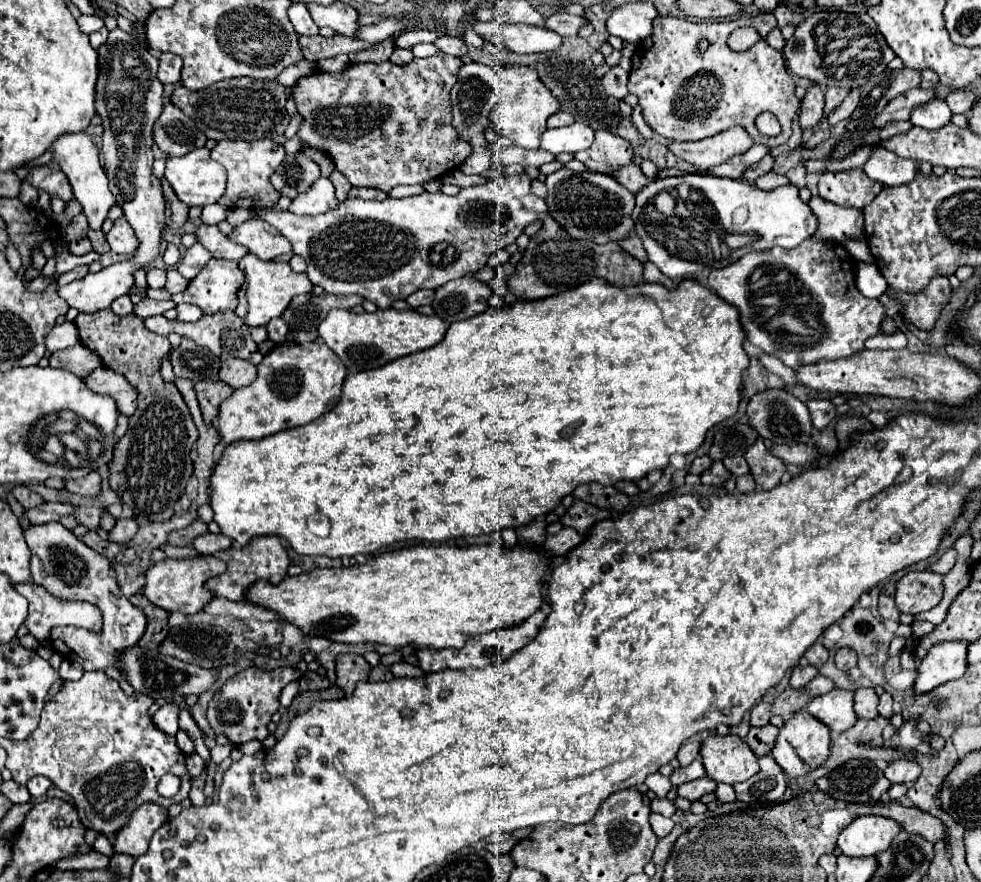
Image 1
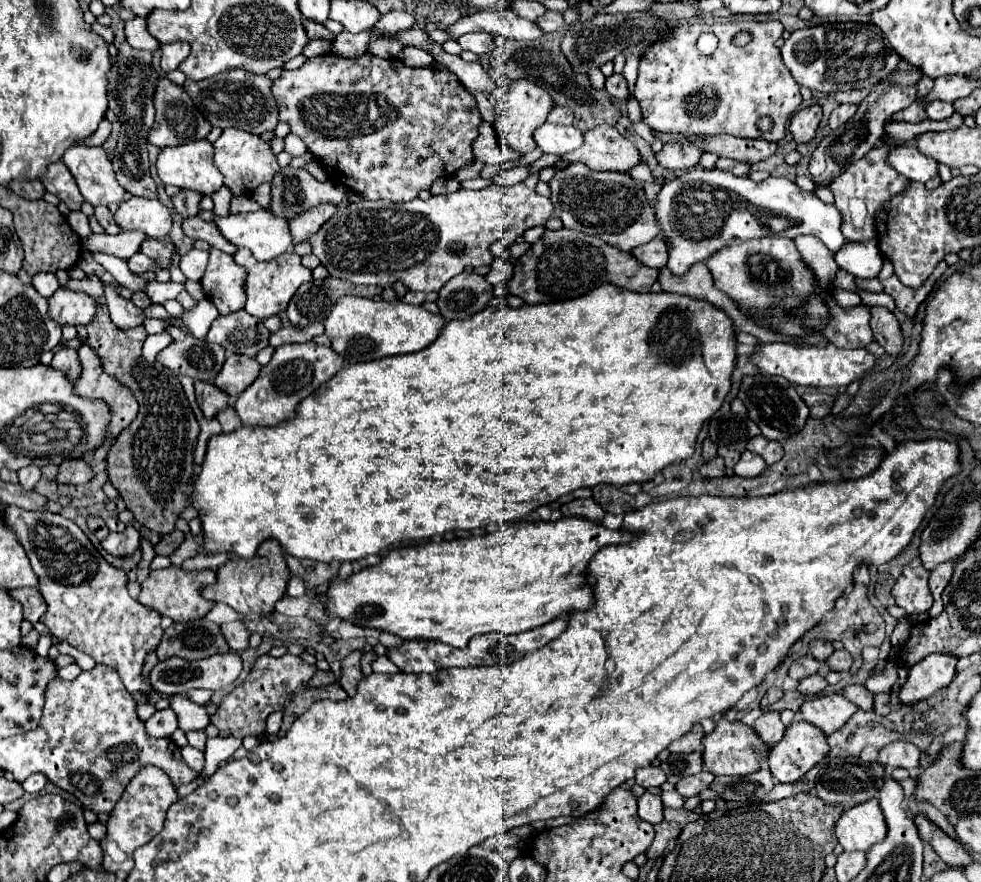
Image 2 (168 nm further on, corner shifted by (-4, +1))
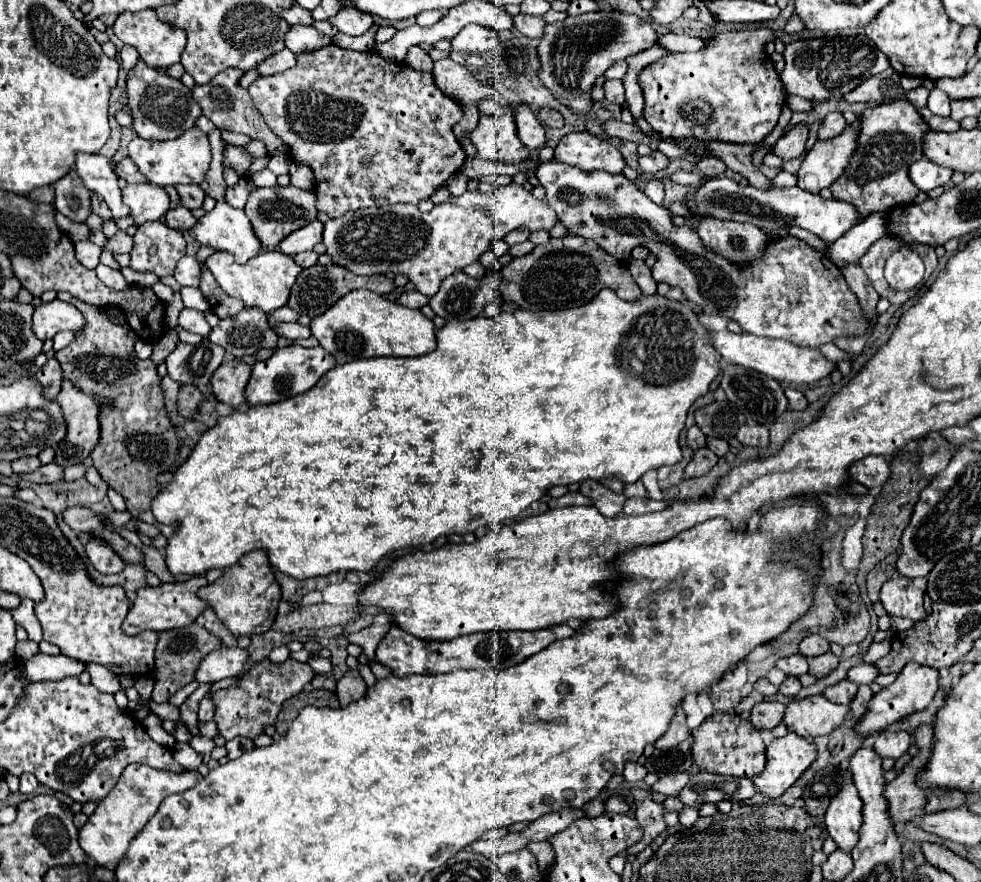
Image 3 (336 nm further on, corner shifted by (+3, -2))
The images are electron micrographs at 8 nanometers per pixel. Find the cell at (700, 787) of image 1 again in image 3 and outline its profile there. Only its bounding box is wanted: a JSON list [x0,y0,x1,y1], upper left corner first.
[650,766,698,796]

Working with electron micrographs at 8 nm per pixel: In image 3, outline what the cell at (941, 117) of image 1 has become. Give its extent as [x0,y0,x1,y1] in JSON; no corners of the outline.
[928,88,950,116]

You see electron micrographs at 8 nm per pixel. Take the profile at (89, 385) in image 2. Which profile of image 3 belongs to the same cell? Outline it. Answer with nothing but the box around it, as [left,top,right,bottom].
[54,380,102,466]

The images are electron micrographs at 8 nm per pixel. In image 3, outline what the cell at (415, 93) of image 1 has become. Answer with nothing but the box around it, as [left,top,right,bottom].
[248,44,466,218]

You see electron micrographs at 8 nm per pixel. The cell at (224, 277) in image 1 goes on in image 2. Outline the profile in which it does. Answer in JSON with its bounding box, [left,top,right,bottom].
[201,249,245,315]

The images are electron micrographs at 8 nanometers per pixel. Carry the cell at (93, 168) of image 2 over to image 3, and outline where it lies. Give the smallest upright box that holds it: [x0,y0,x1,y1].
[76,154,130,218]

